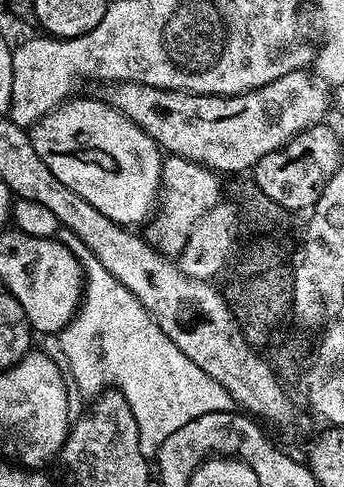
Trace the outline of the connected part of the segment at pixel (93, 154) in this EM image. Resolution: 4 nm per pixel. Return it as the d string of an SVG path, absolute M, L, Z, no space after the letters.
M79 97L61 103L53 112L30 127L33 148L37 148L37 156L45 160L49 172L53 172L53 176L57 176L57 180L61 180L65 188L73 188L73 192L77 192L81 200L89 200L89 204L93 204L93 208L97 208L101 216L109 216L109 220L113 220L118 226L138 227L138 222L146 223L157 209L164 151L120 110L108 106L98 97Z

